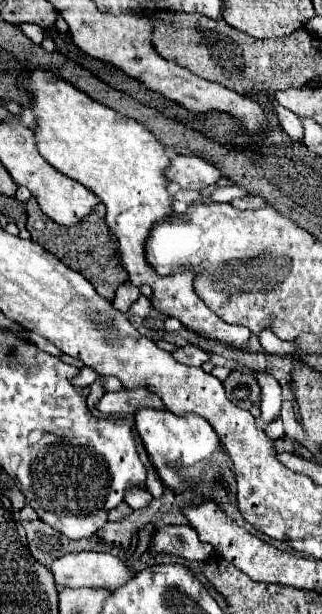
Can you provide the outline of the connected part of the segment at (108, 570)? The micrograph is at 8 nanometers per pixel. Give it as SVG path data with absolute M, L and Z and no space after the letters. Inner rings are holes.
M71 553L59 557L51 571L55 573L55 583L61 587L105 587L115 591L125 585L131 577L135 577L135 569L131 569L123 559L111 553Z

